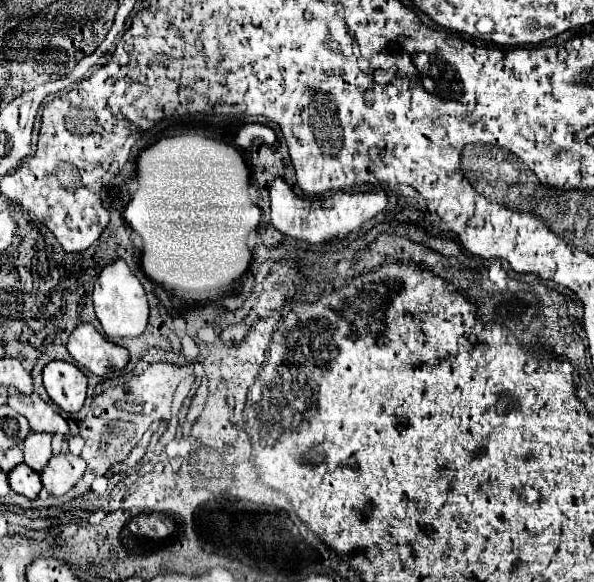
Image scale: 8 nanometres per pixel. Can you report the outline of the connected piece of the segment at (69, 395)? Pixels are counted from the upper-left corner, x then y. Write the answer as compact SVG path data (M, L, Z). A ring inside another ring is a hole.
M54 360L44 368L44 388L56 406L78 412L86 398L86 376L74 364Z

